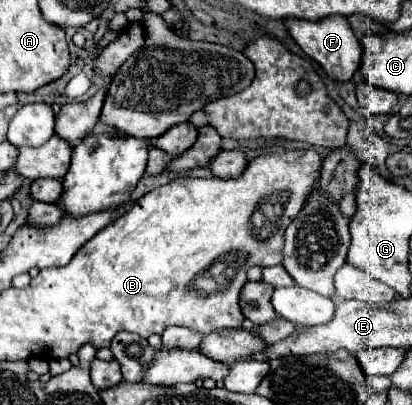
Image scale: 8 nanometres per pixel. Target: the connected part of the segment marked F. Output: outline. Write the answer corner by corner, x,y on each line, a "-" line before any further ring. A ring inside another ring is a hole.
330,17
322,19
322,23
302,23
298,19
288,19
286,27
294,41
302,47
302,51
312,57
320,67
332,77
334,81
350,81
354,73
362,65
362,45
356,39
354,31
350,29
348,21
344,17

